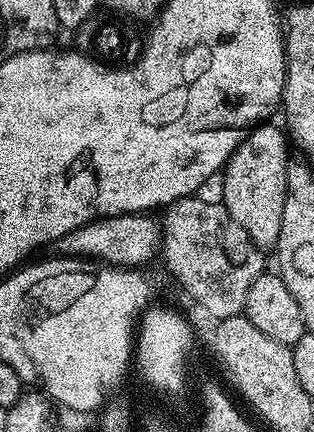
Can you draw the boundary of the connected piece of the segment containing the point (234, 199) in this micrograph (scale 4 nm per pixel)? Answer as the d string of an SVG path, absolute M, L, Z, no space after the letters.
M272 125L251 128L222 168L224 208L261 249L275 248L278 241L278 229L282 229L282 205L286 205L286 169L290 162L285 132L268 126Z

